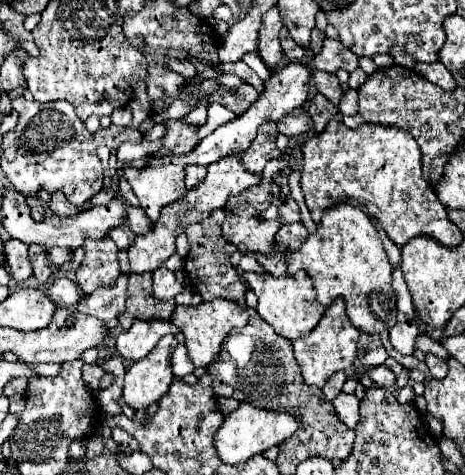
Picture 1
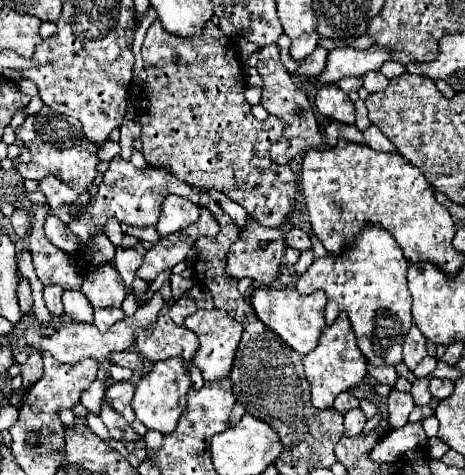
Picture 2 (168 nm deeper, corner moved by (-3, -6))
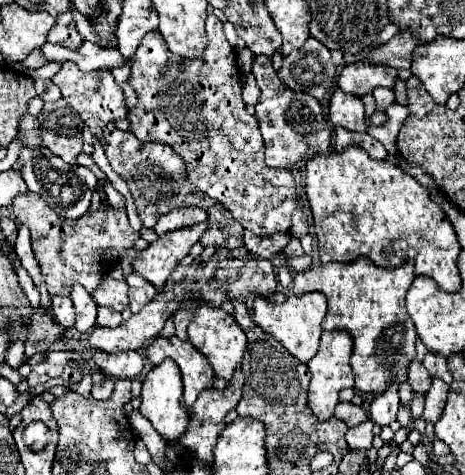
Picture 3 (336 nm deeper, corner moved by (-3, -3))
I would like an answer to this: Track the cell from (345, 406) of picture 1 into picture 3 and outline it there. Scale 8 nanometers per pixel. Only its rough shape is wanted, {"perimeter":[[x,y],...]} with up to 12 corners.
{"perimeter":[[370,419],[346,433],[350,449],[372,447],[374,439]]}

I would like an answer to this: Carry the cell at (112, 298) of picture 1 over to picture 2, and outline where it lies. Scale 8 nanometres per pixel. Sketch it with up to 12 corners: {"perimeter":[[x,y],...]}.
{"perimeter":[[96,308],[94,326],[108,330],[120,318],[122,308]]}

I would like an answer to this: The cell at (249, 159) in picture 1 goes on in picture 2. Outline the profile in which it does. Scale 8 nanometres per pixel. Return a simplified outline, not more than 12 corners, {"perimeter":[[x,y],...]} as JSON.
{"perimeter":[[142,44],[148,164],[224,192],[262,226],[292,210],[284,124],[252,116],[236,44]]}

